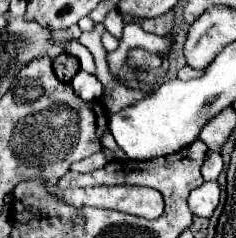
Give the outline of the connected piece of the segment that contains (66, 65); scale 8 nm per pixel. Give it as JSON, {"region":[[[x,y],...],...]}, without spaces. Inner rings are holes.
{"region":[[[61,54],[53,60],[53,70],[59,80],[69,82],[79,72],[79,60],[71,54]]]}

